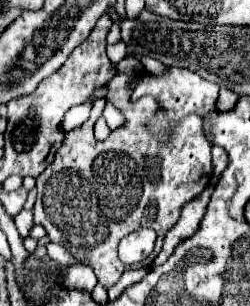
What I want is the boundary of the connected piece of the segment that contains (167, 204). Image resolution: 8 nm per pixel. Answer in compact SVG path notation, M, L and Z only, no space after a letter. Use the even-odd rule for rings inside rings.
M118 73L106 85L106 100L128 117L126 123L112 131L106 141L94 139L92 123L84 123L66 133L54 161L40 173L40 177L36 177L36 189L28 193L24 203L24 209L34 207L34 223L46 229L50 241L64 245L76 261L90 265L98 283L106 289L118 283L128 269L128 265L118 259L120 239L142 227L152 227L158 233L156 247L148 261L136 263L132 269L150 267L162 249L166 233L176 225L180 207L202 193L212 171L210 143L202 129L202 117L190 115L182 119L170 141L158 143L152 139L150 131L150 119L158 109L158 103L152 96L131 103L130 95L136 81L136 77Z

